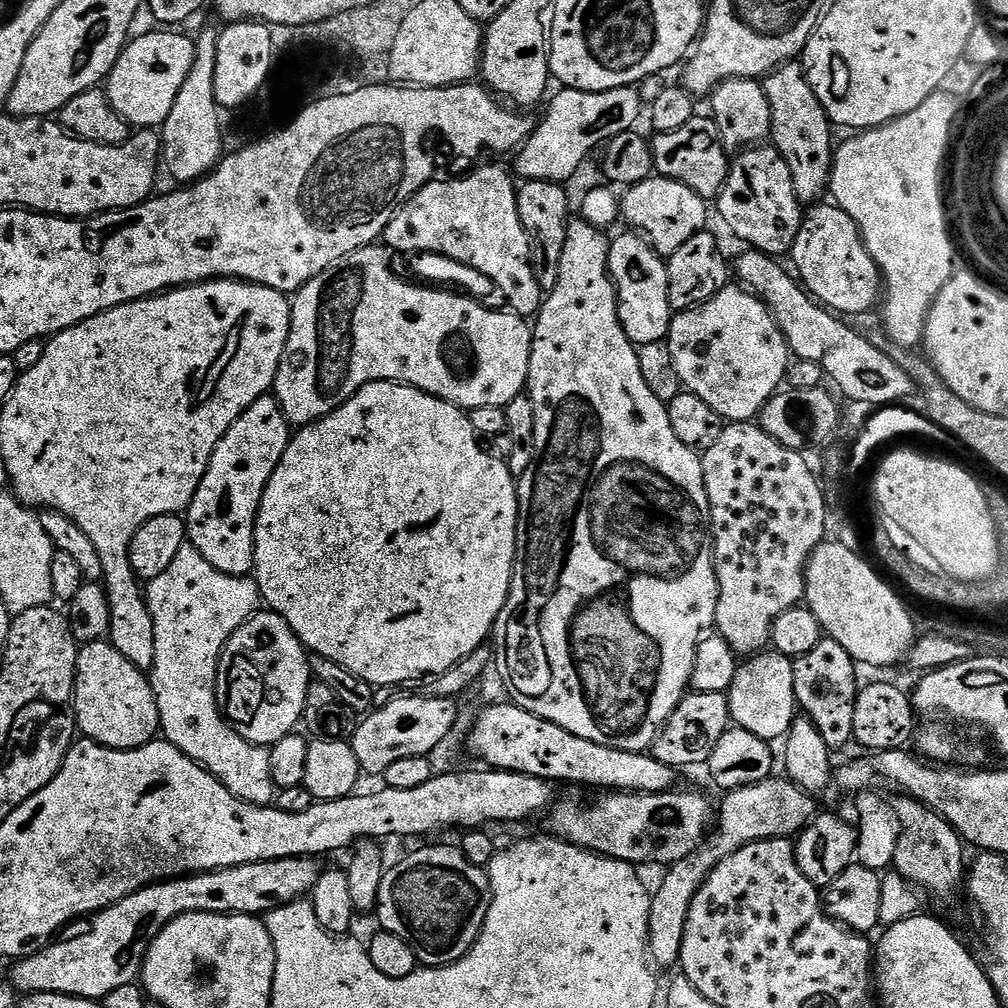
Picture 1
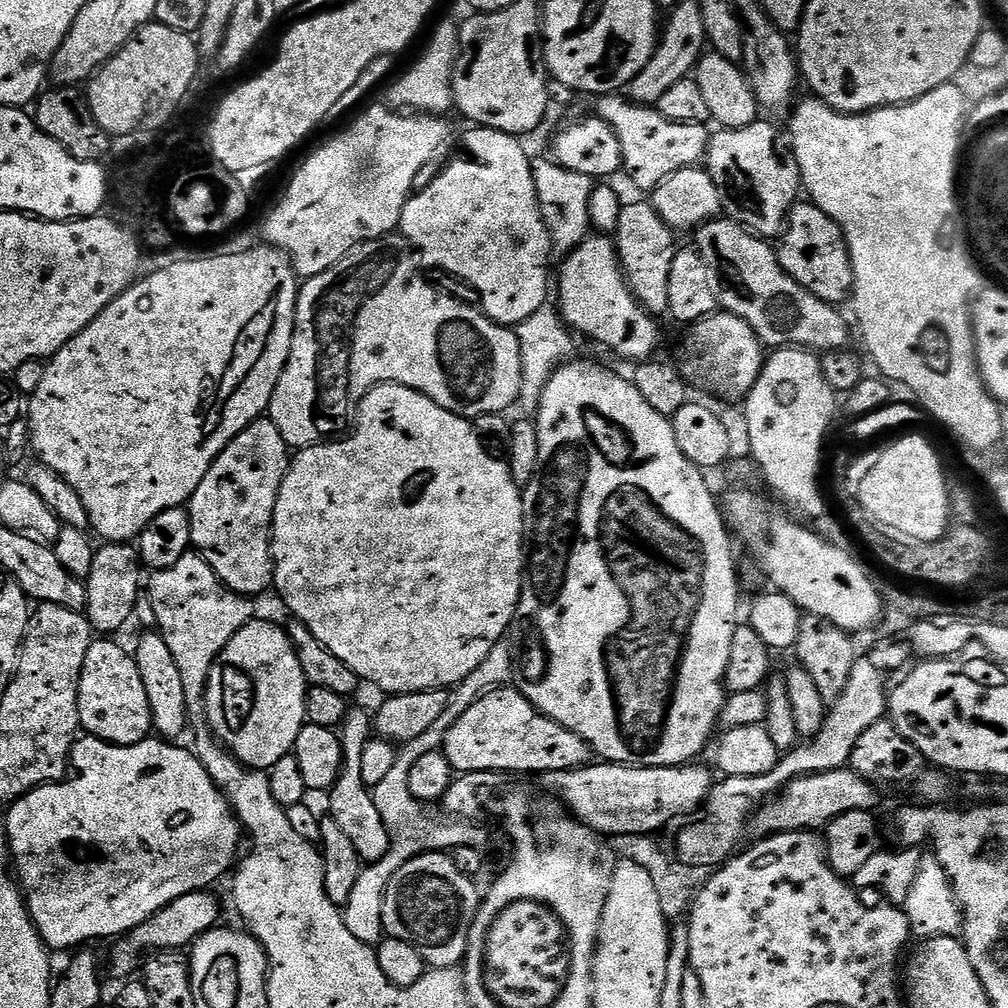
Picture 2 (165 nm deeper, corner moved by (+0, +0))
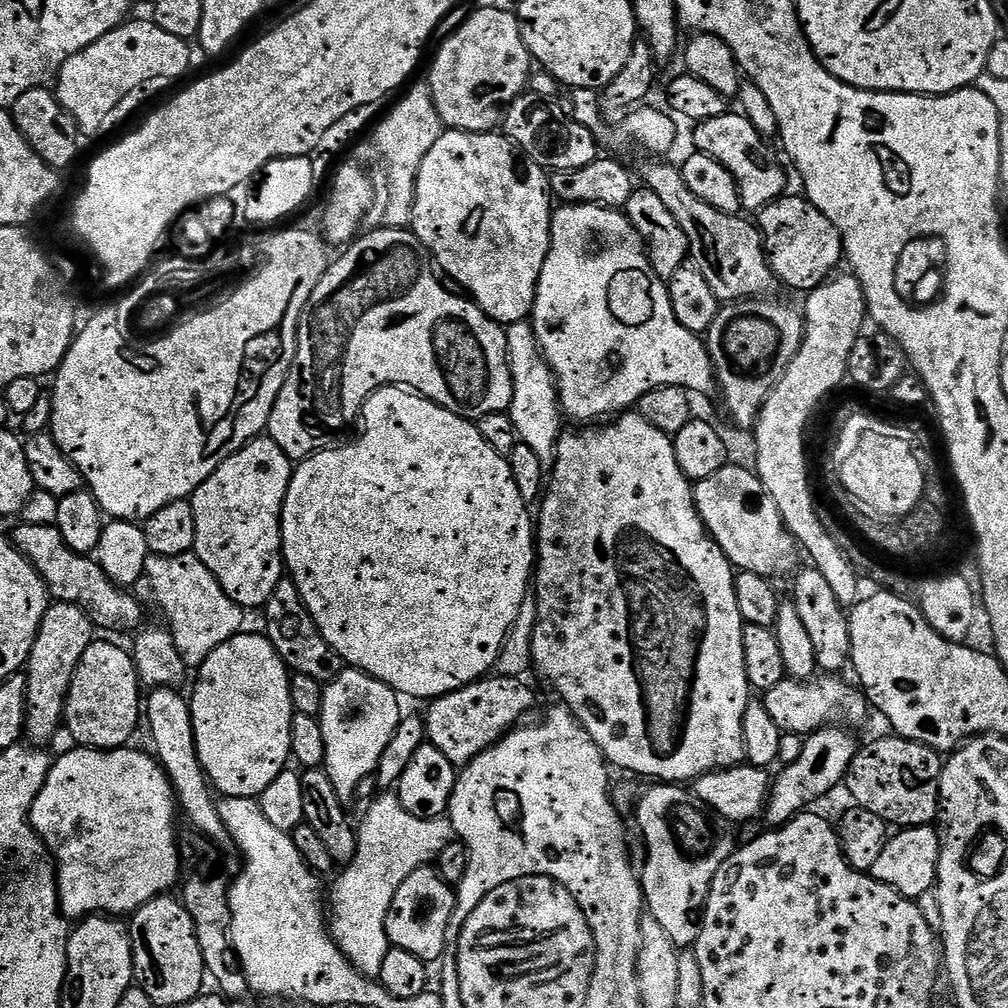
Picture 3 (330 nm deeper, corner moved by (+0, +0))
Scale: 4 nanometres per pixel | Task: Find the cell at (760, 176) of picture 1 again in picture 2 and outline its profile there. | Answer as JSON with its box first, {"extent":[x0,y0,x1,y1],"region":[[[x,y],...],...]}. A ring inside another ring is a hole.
{"extent":[706,122,802,238],"region":[[[757,122],[741,128],[726,128],[711,133],[708,141],[706,170],[710,178],[714,178],[714,186],[718,186],[720,207],[726,213],[727,219],[735,220],[744,225],[749,232],[755,232],[761,238],[776,238],[786,227],[788,213],[792,205],[797,203],[802,192],[800,167],[787,143],[780,141],[780,132],[772,124]]]}

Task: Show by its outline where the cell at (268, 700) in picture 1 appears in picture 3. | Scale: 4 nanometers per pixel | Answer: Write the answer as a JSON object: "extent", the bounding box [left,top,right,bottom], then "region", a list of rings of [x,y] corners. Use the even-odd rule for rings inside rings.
{"extent":[190,630,294,798],"region":[[[244,630],[232,636],[226,642],[222,642],[222,646],[218,646],[208,655],[206,662],[200,665],[198,669],[198,675],[200,675],[200,677],[196,680],[196,689],[193,690],[192,696],[190,695],[192,725],[194,726],[194,738],[196,739],[196,749],[198,750],[200,765],[203,766],[205,774],[208,775],[211,787],[215,789],[221,797],[250,796],[259,798],[266,790],[266,786],[270,786],[270,782],[274,782],[274,778],[278,778],[278,774],[285,771],[287,764],[284,763],[289,763],[292,754],[290,730],[292,729],[294,709],[292,699],[290,698],[290,670],[282,662],[278,650],[274,650],[274,646],[268,641],[267,635],[260,634],[260,636],[255,636],[254,633],[248,631],[249,630]]]}

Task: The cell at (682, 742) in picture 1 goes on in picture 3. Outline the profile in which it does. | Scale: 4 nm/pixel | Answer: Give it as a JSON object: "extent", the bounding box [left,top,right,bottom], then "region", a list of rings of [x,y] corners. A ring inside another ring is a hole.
{"extent":[762,674,870,738],"region":[[[824,674],[819,677],[820,684],[816,684],[815,679],[785,678],[782,682],[778,682],[778,686],[763,693],[762,702],[766,710],[770,710],[770,718],[778,722],[781,733],[792,733],[803,738],[835,721],[832,720],[835,716],[845,716],[846,719],[860,724],[867,718],[868,712],[870,713],[870,705],[863,691],[855,687],[852,689],[846,681],[840,679],[844,678],[836,674]]]}

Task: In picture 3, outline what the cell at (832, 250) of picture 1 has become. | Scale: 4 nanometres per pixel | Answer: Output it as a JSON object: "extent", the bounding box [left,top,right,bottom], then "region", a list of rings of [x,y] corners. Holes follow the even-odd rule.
{"extent":[758,194,844,294],"region":[[[785,194],[767,204],[758,213],[758,227],[764,239],[768,265],[781,285],[807,294],[841,267],[844,242],[840,231],[834,222],[830,222],[830,218],[826,218],[826,214],[822,214],[822,210],[814,207],[803,195]]]}

